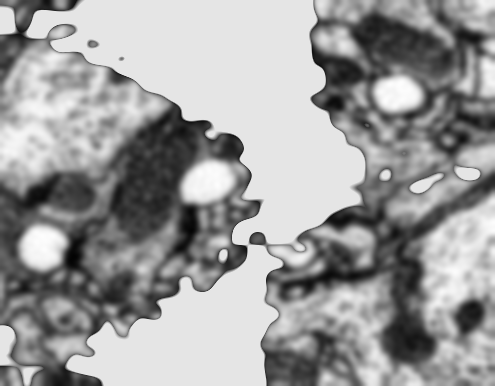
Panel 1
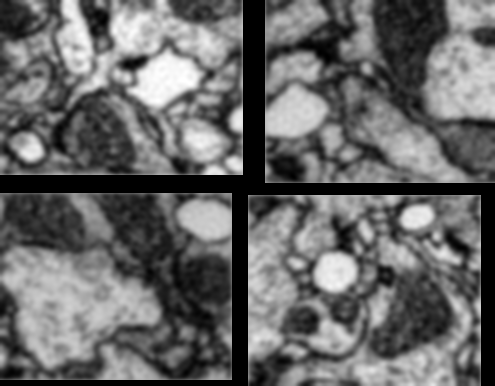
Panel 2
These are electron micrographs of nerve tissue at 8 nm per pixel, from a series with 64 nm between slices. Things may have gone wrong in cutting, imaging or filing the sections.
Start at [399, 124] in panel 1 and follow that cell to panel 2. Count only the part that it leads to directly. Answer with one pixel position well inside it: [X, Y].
[364, 229]

